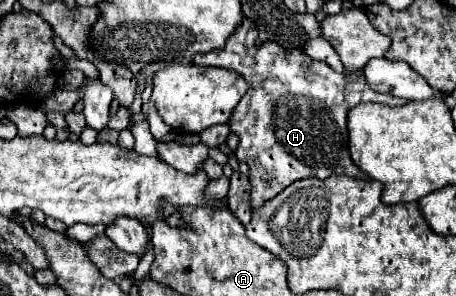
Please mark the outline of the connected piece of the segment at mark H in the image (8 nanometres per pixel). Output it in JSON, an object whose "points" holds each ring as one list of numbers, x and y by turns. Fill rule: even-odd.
{"points":[[243,20,233,36,227,40,223,50,215,50,217,56,195,56,193,64,197,66,223,66,239,72,247,84,247,96,235,108,235,114,229,120,229,128,239,134,241,142,235,150,237,160,247,162,249,180,251,180,251,210,261,208,267,200,277,196,291,182,301,178,327,178,333,174,347,174,353,178,365,178,365,174,353,164,349,156,347,144,347,112,359,102,383,102,383,104,403,104,403,100,387,94,377,94,365,82,363,72,355,74,339,74,327,62,319,62,309,58,303,50,285,50,273,42,263,42,257,46,257,32,249,20]]}

